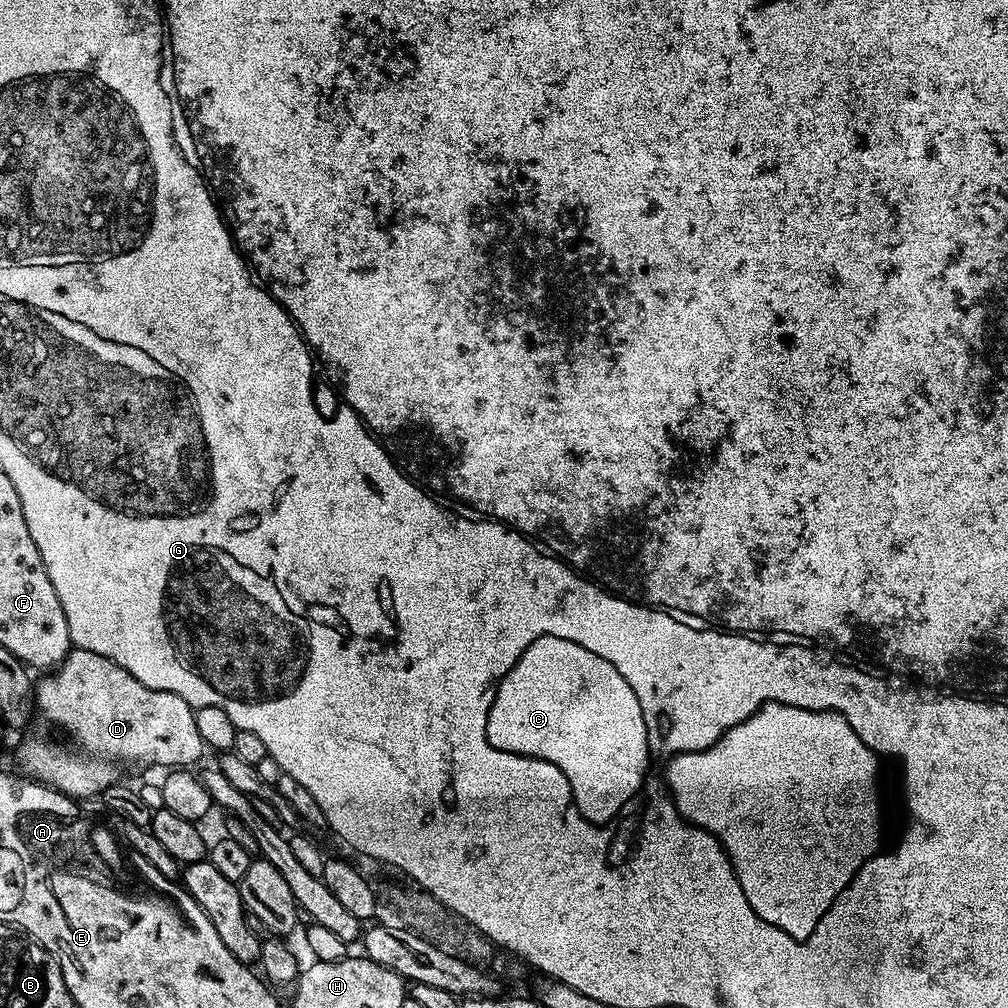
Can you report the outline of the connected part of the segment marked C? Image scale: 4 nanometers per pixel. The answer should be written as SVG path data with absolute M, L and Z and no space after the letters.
M543 636L530 642L530 646L524 651L522 658L518 658L518 662L500 679L499 684L495 685L495 690L496 697L490 706L490 714L486 722L486 734L490 746L503 752L538 758L542 762L550 762L554 766L558 766L558 770L562 770L562 774L566 774L566 782L570 782L576 809L592 824L604 826L612 822L608 820L614 819L635 798L636 791L644 784L644 771L648 768L648 756L650 757L646 722L642 718L642 706L638 706L638 698L634 694L630 682L626 682L626 678L622 678L622 674L618 674L618 670L614 666L610 666L610 662L606 662L606 658L598 658L598 654L586 650L586 646L578 646L578 642L570 642L566 638Z

